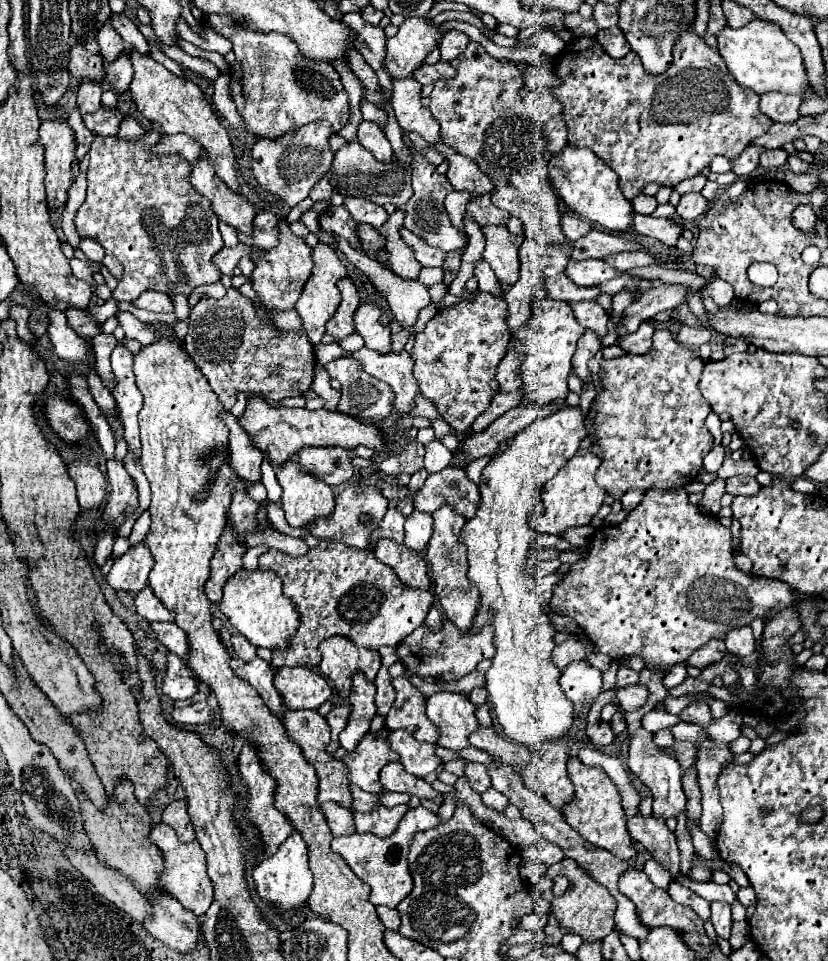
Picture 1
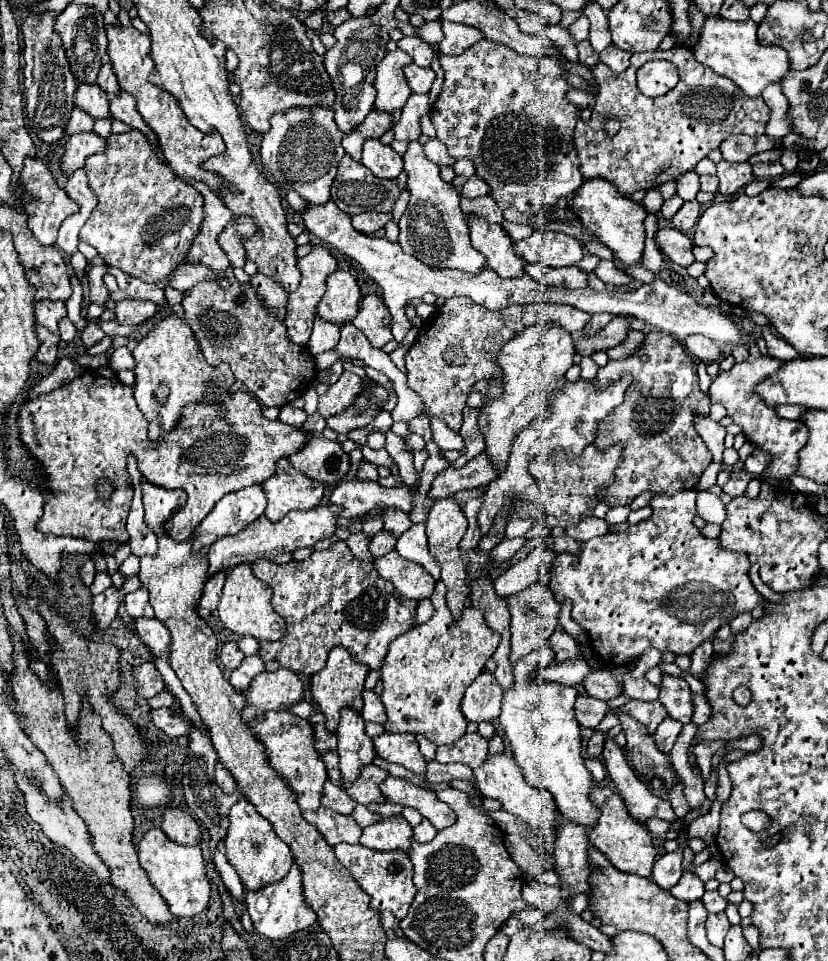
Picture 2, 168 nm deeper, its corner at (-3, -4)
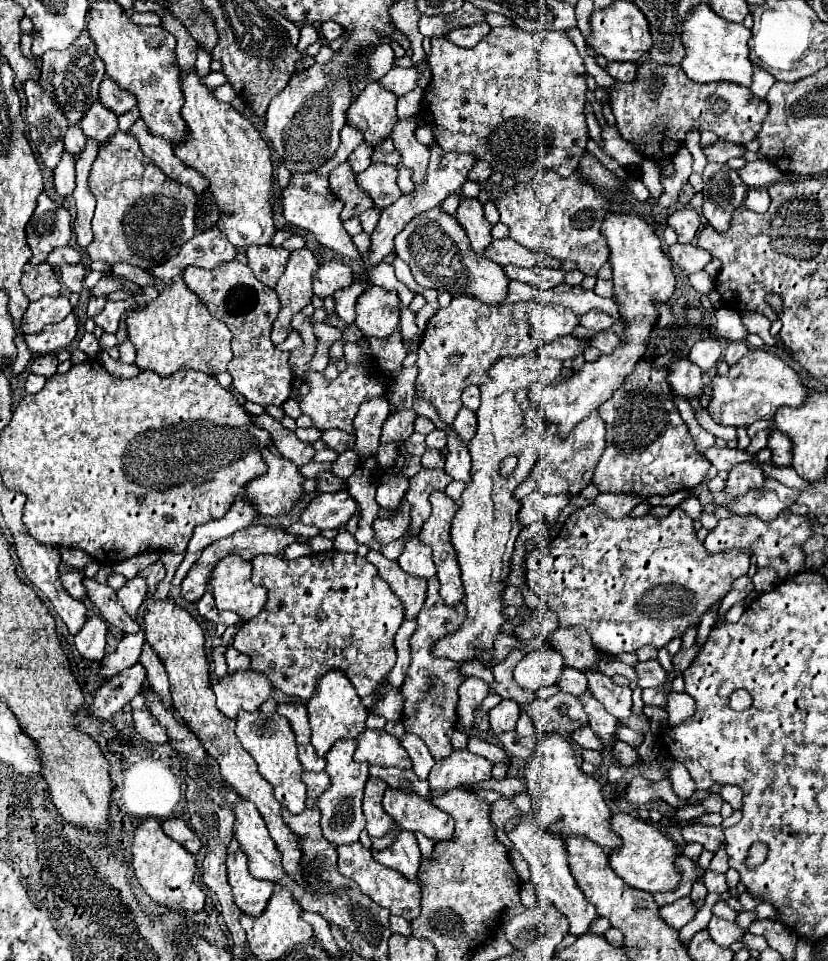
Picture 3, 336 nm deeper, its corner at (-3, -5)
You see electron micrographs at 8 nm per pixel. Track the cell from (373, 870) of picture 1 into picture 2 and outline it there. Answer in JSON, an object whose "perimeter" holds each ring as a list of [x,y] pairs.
{"perimeter":[[[337,844],[333,850],[337,860],[353,874],[355,882],[371,896],[371,906],[375,910],[391,910],[399,920],[407,916],[407,910],[417,894],[413,884],[413,864],[409,856],[403,856],[403,852],[375,852],[361,844]]]}

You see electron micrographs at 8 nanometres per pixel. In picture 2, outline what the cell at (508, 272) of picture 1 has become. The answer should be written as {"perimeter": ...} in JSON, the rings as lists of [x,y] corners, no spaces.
{"perimeter":[[[469,214],[467,222],[471,228],[473,248],[485,256],[491,270],[505,278],[515,278],[523,274],[525,264],[511,252],[513,242],[499,224],[491,224],[477,214]]]}

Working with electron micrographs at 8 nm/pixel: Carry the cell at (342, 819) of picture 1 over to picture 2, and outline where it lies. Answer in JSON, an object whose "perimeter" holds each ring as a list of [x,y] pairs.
{"perimeter":[[[321,806],[317,810],[305,810],[303,818],[323,834],[329,846],[335,846],[339,842],[347,842],[347,844],[359,842],[361,828],[351,816],[343,816]]]}

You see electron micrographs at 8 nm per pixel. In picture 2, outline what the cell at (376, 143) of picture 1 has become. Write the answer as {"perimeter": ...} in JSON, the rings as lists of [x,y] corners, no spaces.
{"perimeter":[[[367,140],[363,146],[363,164],[373,172],[377,178],[393,180],[403,170],[403,158],[393,152],[391,146],[381,144],[379,140]]]}

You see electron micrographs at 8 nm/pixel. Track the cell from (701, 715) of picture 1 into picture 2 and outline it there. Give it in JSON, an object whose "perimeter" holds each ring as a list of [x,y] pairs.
{"perimeter":[[[663,674],[659,684],[659,702],[665,706],[669,716],[673,720],[691,720],[693,716],[693,702],[691,702],[691,690],[687,682],[679,676]]]}

